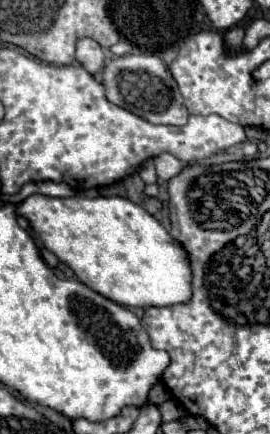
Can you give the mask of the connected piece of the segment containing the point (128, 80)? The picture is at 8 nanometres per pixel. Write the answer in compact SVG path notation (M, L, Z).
M127 54L111 58L101 70L101 84L105 86L105 96L111 104L133 112L151 124L183 126L189 118L183 96L169 72L169 66L153 54Z

